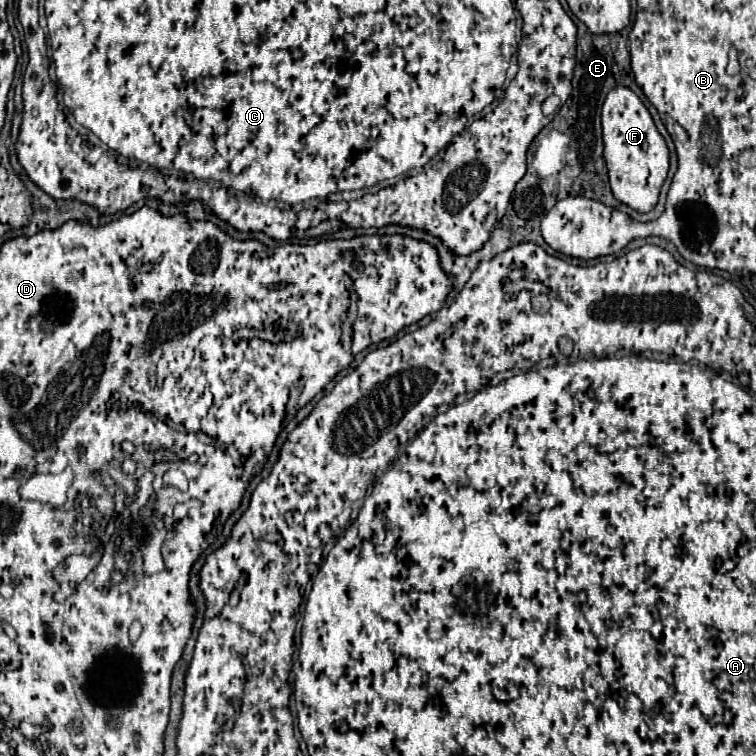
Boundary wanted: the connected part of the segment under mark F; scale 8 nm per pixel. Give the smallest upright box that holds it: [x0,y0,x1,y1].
[602,88,670,212]

